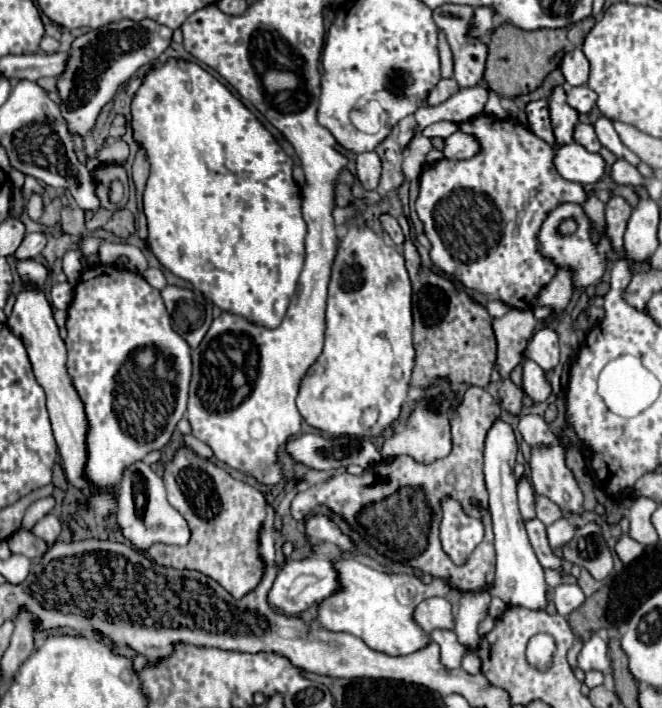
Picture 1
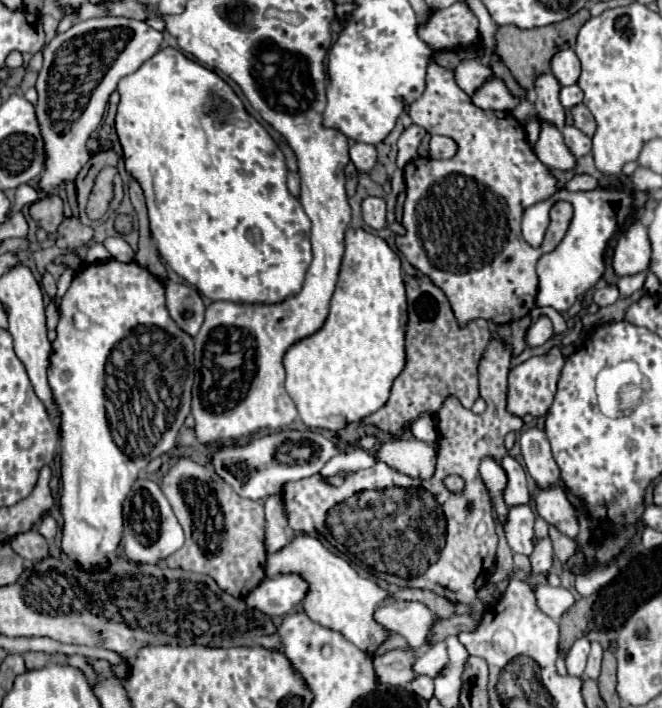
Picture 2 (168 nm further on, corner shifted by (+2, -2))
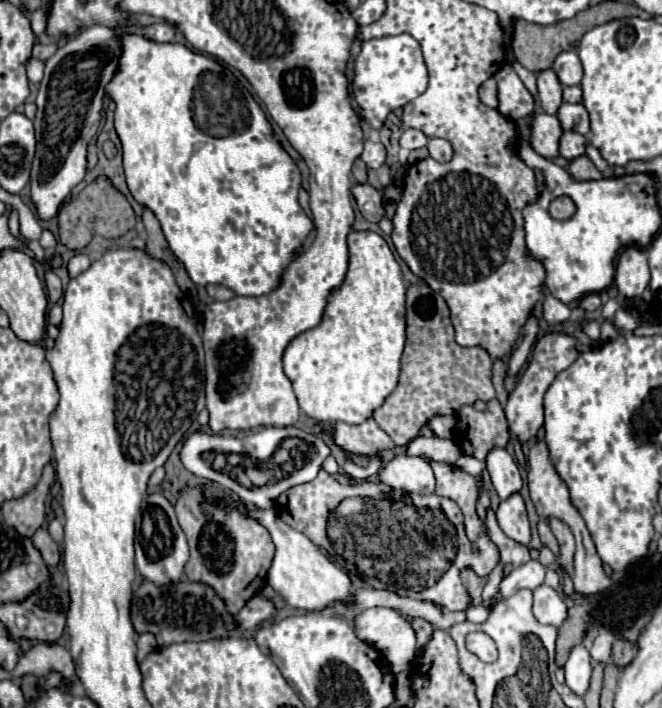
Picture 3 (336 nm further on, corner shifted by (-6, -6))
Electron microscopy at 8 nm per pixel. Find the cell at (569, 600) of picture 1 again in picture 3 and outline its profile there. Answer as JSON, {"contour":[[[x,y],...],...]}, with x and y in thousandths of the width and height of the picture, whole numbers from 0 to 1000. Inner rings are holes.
{"contour":[[[817,825],[805,833],[805,867],[817,881],[847,884],[856,873],[856,853],[841,833]]]}

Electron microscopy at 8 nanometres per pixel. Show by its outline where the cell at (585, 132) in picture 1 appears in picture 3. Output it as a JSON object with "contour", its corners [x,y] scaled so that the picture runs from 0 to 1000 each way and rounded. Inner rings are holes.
{"contour":[[[853,184],[844,198],[844,220],[856,226],[869,226],[872,220],[884,218],[884,192],[869,189],[866,184]]]}

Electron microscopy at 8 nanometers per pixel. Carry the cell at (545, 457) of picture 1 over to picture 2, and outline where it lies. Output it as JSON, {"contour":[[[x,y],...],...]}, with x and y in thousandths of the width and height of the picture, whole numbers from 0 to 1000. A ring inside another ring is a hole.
{"contour":[[[838,684],[838,686],[829,686],[826,692],[811,692],[808,715],[811,715],[811,726],[829,740],[841,743],[853,757],[875,754],[875,737],[869,732],[869,718],[860,709],[850,686]]]}

